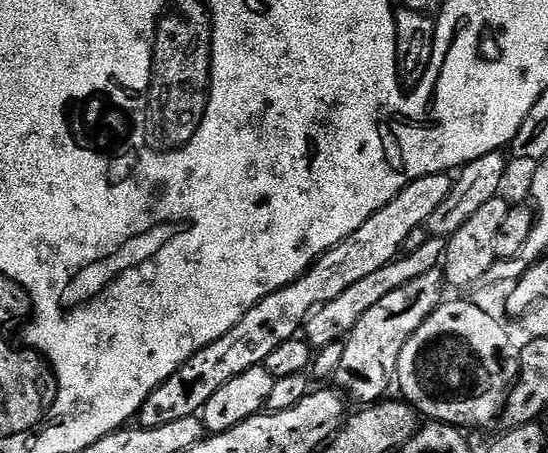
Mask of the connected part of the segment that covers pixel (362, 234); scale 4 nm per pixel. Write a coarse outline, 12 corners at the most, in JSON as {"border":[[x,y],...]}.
{"border":[[451,173],[409,183],[306,273],[257,302],[139,408],[144,429],[202,414],[296,340],[316,309],[426,226]]}

